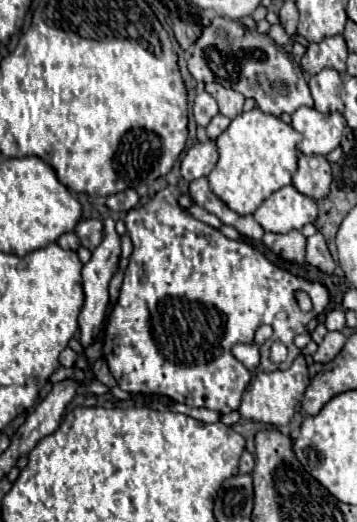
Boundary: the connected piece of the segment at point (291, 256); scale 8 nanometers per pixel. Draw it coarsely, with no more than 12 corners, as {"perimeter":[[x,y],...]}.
{"perimeter":[[267,232],[263,244],[285,260],[305,262],[305,236]]}

